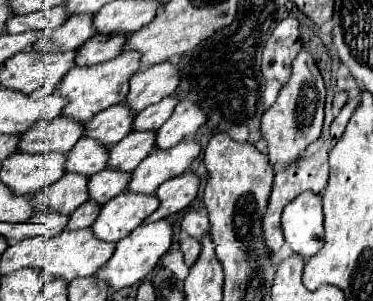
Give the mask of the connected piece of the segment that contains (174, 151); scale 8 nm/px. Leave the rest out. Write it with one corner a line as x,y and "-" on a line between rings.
195,136
183,138
171,150
153,150
133,172
129,192
155,194
159,184
169,178
181,176
201,154
201,144

